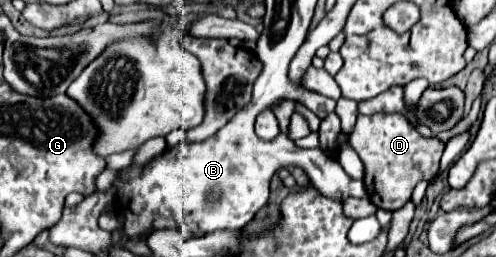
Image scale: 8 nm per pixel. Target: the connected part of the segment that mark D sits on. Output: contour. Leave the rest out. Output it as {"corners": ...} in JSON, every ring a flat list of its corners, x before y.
{"corners":[[378,112,372,116,358,114,356,126,350,134,350,144,362,158,366,166,364,174,364,186,368,192,368,198,382,210,398,210,402,208,410,198,418,182,438,176,440,172,440,156,444,152,444,142,436,136,424,138,416,132,416,128,404,118,404,114,390,114,390,112]]}

